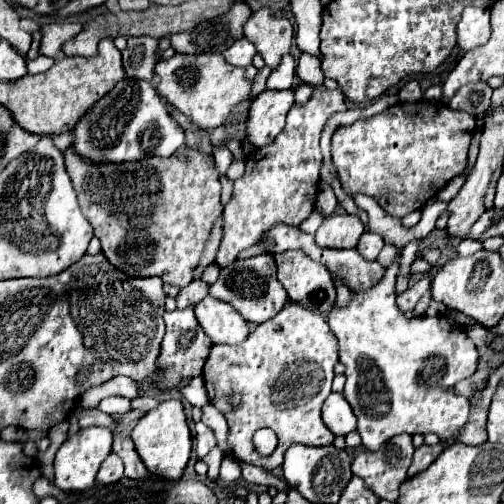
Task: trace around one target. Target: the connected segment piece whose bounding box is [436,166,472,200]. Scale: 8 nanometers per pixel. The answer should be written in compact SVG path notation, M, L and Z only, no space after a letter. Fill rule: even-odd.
M472 166L466 168L464 174L460 174L458 178L454 178L454 180L452 180L452 182L450 182L450 184L436 196L436 198L438 198L438 200L450 200L450 198L454 198L454 196L458 194L458 190L464 186L464 182L466 182L466 178L468 178L470 172L472 172Z

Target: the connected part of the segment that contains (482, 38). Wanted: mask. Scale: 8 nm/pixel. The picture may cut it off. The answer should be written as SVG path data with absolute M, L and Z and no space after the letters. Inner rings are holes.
M466 8L458 22L458 46L472 50L490 40L490 8Z

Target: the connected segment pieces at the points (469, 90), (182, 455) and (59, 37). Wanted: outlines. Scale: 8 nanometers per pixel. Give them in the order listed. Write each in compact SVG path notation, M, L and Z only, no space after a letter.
M486 82L466 84L450 98L448 106L450 110L460 110L476 116L476 114L484 114L490 108L490 96L492 96L492 88Z
M168 400L168 402L160 402L158 408L146 412L138 424L134 426L134 430L130 432L130 438L134 442L134 448L138 452L138 456L142 458L142 462L146 464L146 468L156 474L162 476L166 480L180 480L182 472L186 468L186 462L190 458L190 428L186 424L186 416L184 416L184 408L180 400Z
M52 22L40 28L42 42L40 42L40 54L50 58L60 58L62 44L70 38L74 38L82 30L82 24L78 22Z

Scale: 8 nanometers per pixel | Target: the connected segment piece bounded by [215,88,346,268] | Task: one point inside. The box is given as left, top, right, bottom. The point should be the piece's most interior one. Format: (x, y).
(280, 184)

